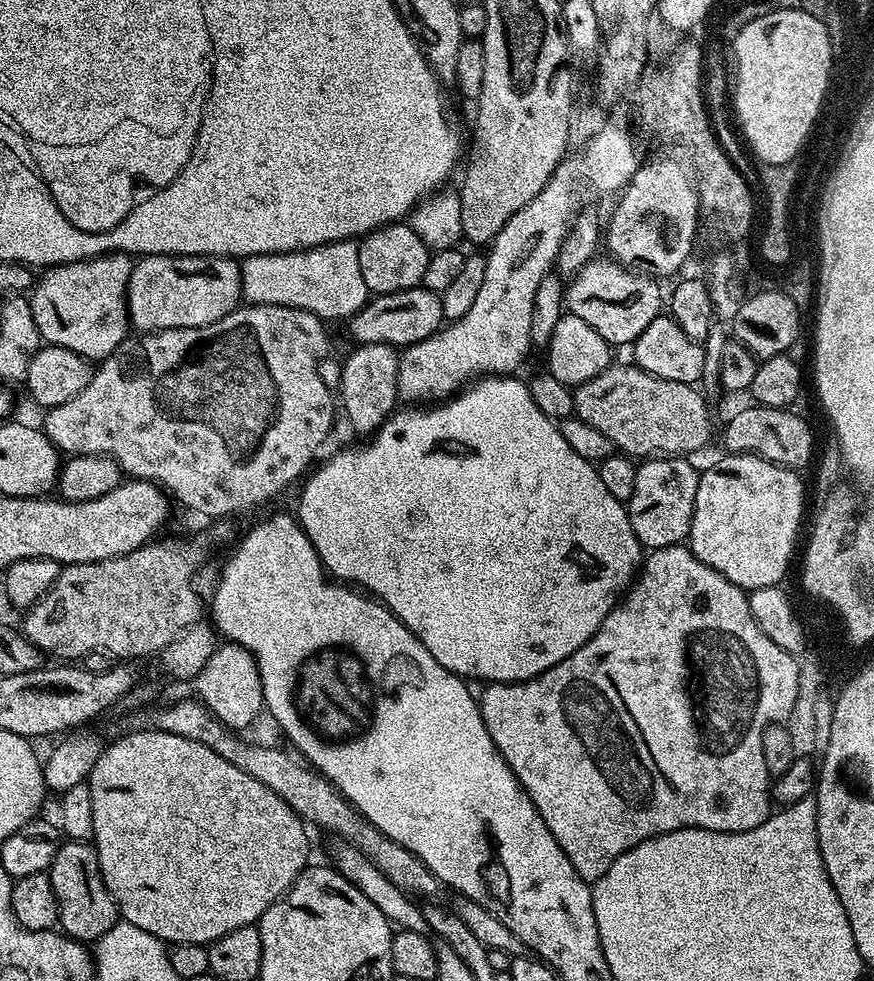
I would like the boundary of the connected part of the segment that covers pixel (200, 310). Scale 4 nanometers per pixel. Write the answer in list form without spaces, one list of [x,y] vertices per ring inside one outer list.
[[[142,256],[133,263],[130,282],[128,283],[128,323],[140,334],[174,330],[175,328],[201,328],[202,326],[210,326],[214,322],[218,322],[236,311],[242,300],[240,295],[241,286],[242,278],[240,277],[239,263],[231,256]]]

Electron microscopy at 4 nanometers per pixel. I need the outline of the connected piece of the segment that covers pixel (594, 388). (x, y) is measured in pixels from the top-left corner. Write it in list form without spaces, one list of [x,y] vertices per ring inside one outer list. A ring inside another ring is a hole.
[[[613,362],[609,364],[606,370],[602,370],[602,374],[598,374],[594,378],[590,378],[590,382],[582,382],[575,385],[572,397],[574,398],[574,416],[575,419],[586,422],[590,426],[594,426],[594,430],[602,430],[602,434],[606,434],[606,438],[610,438],[613,449],[619,450],[623,455],[629,458],[684,458],[689,454],[688,452],[696,452],[699,448],[704,448],[708,444],[708,439],[712,436],[712,420],[708,417],[709,401],[705,399],[703,391],[699,387],[683,384],[682,382],[670,382],[658,378],[654,374],[646,374],[646,370],[637,368],[635,363],[627,362],[628,364],[619,364]]]

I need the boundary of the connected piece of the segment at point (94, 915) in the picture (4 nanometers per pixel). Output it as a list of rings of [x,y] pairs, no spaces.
[[[83,840],[61,843],[47,873],[50,886],[54,886],[54,898],[58,902],[59,927],[73,940],[95,942],[118,922],[116,903],[106,890],[96,850],[91,843]]]

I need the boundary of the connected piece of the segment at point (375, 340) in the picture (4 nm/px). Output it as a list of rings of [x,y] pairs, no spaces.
[[[423,286],[410,290],[398,290],[381,296],[373,295],[368,303],[347,321],[350,335],[357,345],[391,344],[403,350],[409,344],[417,344],[440,331],[446,317],[440,301],[441,293],[432,292]]]

